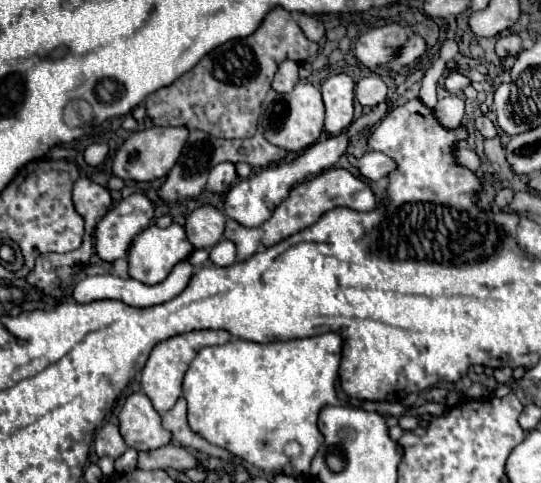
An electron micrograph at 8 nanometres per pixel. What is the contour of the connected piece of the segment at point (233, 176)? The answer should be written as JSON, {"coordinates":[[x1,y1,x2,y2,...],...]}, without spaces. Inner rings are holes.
{"coordinates":[[221,162,221,164,217,164,217,166,209,172,207,190,209,190,209,192,215,192,215,194,225,194,237,180,239,180,239,176,237,176,237,172,235,172,235,164,231,164,231,162]]}

